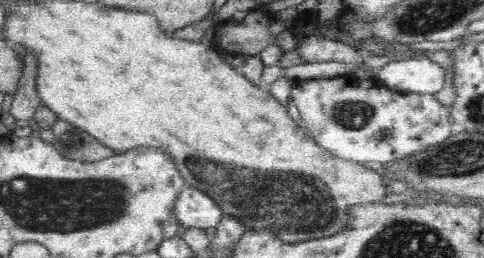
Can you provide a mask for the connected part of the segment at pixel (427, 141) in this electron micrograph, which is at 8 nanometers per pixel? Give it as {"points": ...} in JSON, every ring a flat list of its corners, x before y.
{"points":[[343,74,332,78,301,79,296,81,290,97,301,115,301,123,319,146,334,157,359,164,369,161,389,164,413,157,449,140,459,128,451,121,450,107,441,105,433,94,395,91,377,78,360,79,353,74]]}

